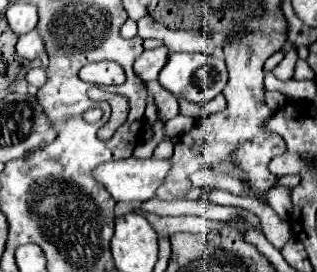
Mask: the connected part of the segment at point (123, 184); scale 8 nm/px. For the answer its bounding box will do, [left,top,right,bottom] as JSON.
[93,157,171,201]

